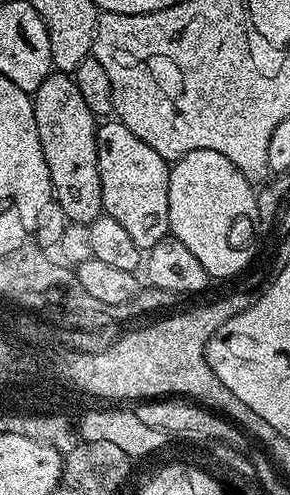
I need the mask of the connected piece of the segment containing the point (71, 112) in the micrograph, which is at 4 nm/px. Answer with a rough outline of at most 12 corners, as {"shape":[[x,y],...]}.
{"shape":[[66,72],[32,95],[67,223],[103,217],[96,115]]}

